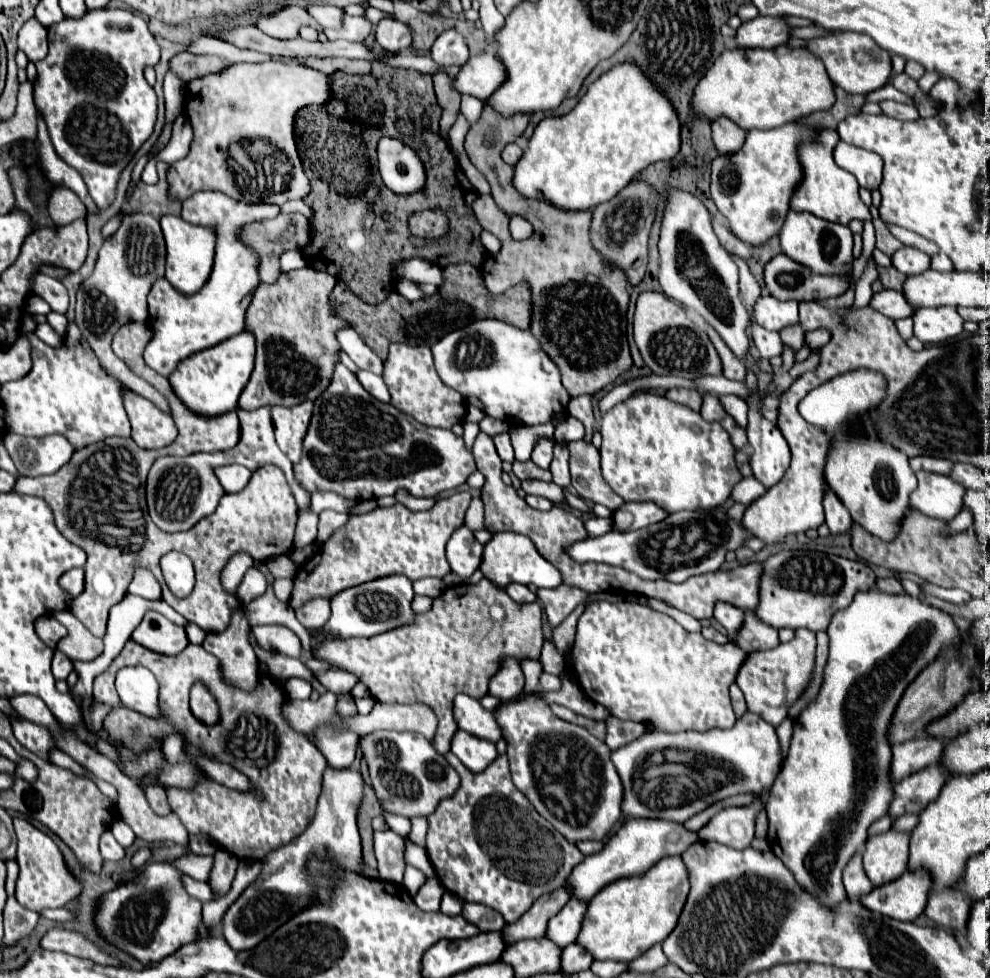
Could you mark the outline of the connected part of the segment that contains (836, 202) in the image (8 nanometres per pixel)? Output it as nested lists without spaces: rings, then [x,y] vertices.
[[[821,128],[817,130],[813,142],[799,144],[797,154],[799,154],[803,178],[791,196],[791,208],[807,210],[823,220],[839,222],[839,224],[849,224],[853,218],[871,220],[869,208],[859,198],[859,184],[855,182],[855,176],[839,168],[833,160],[833,148],[837,146],[837,142],[839,142],[839,134],[835,134],[833,128]]]

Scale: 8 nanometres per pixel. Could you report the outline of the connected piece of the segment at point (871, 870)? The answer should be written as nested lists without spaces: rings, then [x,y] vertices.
[[[885,832],[867,840],[863,850],[863,868],[873,886],[883,886],[907,870],[909,832]]]

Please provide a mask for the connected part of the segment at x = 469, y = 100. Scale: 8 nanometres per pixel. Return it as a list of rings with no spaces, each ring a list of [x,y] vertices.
[[[461,96],[460,111],[472,126],[476,123],[481,115],[483,102],[471,96]]]

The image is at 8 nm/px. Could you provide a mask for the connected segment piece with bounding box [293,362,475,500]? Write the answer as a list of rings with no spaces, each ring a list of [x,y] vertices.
[[[337,362],[331,386],[327,386],[327,390],[315,400],[311,426],[303,438],[303,458],[301,462],[293,464],[293,472],[295,480],[309,494],[315,490],[331,490],[347,500],[377,500],[381,496],[393,496],[397,488],[407,488],[413,496],[435,498],[443,490],[461,486],[467,476],[475,472],[475,462],[465,450],[463,438],[455,436],[451,430],[423,426],[391,404],[371,398],[355,374]]]

